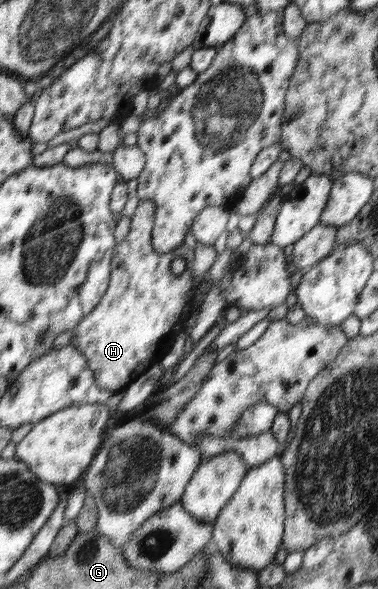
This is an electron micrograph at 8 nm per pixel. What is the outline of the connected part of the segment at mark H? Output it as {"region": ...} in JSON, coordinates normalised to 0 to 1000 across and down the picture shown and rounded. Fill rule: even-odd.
{"region":[[[373,340],[362,348],[357,363],[347,368],[347,387],[325,411],[304,414],[291,450],[291,482],[283,496],[257,520],[214,542],[212,550],[188,564],[188,587],[198,587],[233,611],[233,623],[246,630],[257,655],[275,664],[315,664],[331,660],[352,645],[362,643],[399,621],[421,616],[444,591],[450,581],[492,557],[492,547],[511,528],[513,499],[521,477],[505,463],[505,453],[516,443],[513,424],[489,414],[466,419],[437,431],[415,430],[402,418],[402,390],[410,374],[413,350],[407,340]],[[484,436],[492,455],[481,465],[452,463],[458,440]]]}

